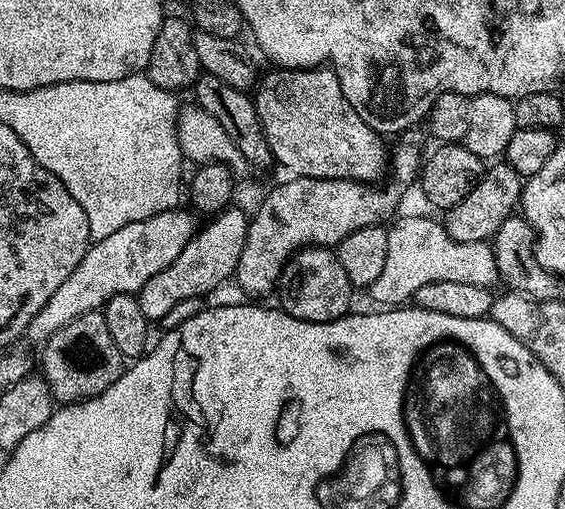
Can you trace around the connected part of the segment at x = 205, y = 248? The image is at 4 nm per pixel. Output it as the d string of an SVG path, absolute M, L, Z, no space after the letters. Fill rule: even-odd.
M231 205L220 211L208 223L211 223L208 227L200 226L196 230L195 235L185 245L185 249L181 249L177 261L173 261L173 265L169 265L169 269L161 269L161 273L149 277L149 281L145 281L145 285L137 293L141 313L145 313L147 320L162 321L165 313L169 313L169 309L173 309L173 305L177 305L189 297L210 296L210 291L217 290L226 279L230 280L234 276L237 261L241 261L241 253L247 244L248 212L238 211L235 205Z

